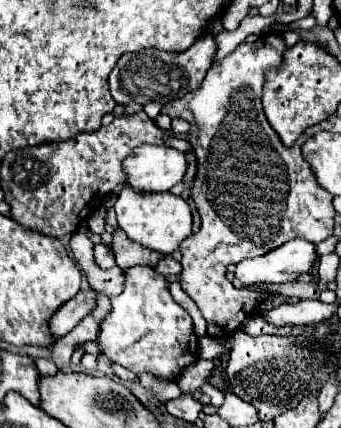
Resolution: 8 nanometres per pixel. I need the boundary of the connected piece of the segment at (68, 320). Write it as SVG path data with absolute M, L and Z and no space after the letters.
M81 290L75 294L75 298L71 298L69 302L65 302L51 318L49 328L53 332L53 336L61 338L65 334L69 334L69 330L73 330L81 318L85 318L85 314L89 314L89 310L93 310L93 306L97 304L97 294L93 290Z

